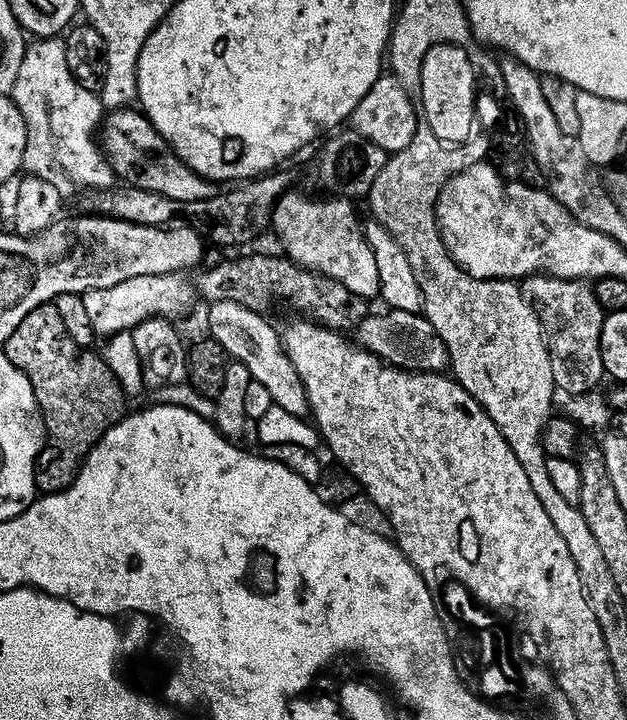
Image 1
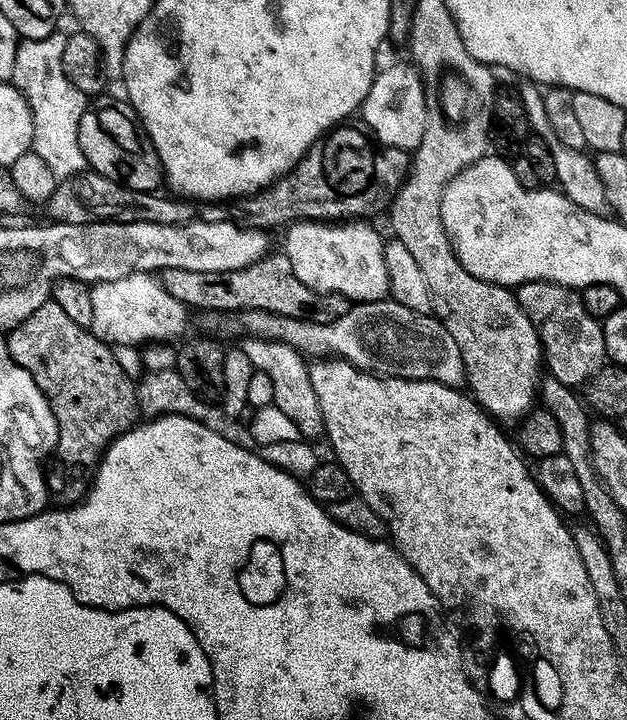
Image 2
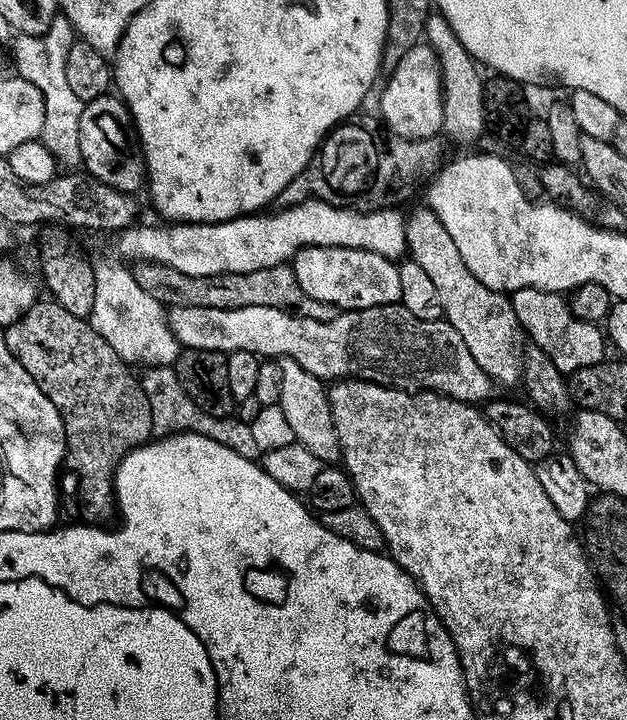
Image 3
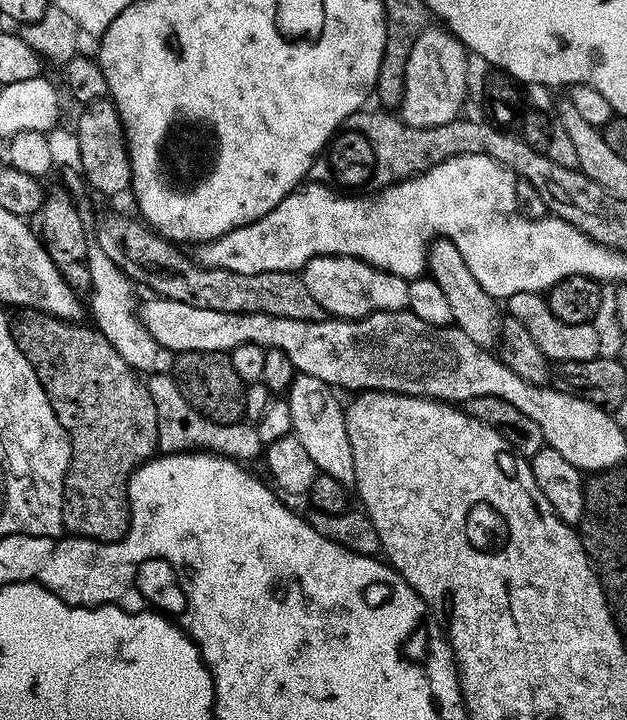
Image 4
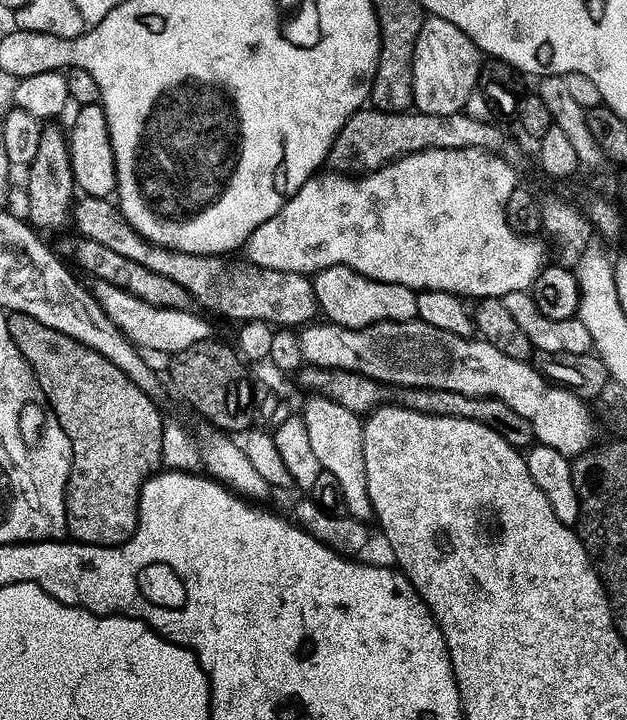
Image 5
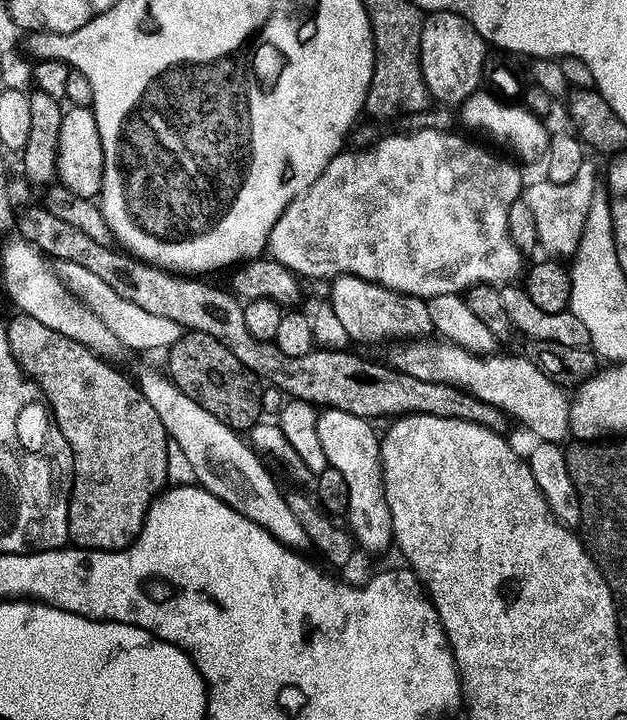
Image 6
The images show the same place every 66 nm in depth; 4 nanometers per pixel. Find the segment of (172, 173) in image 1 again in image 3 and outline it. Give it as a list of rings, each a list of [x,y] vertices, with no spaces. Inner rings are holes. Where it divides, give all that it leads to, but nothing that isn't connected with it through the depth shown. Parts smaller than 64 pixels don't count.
[[[105,94],[85,103],[79,120],[79,161],[87,175],[96,177],[119,192],[133,195],[145,185],[146,169],[143,152],[137,143],[128,138],[134,125],[124,101],[112,94]]]

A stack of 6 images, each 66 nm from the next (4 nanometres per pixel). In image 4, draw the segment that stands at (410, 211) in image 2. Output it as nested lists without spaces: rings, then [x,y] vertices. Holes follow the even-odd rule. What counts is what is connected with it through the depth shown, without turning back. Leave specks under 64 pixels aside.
[[[443,238],[433,239],[428,245],[426,268],[430,278],[442,286],[446,302],[450,302],[452,324],[464,331],[478,347],[491,349],[501,337],[502,308],[496,305],[499,304],[497,297],[486,294],[486,290],[478,286],[474,274],[470,274],[470,266],[466,266],[462,254],[458,254],[458,246]]]

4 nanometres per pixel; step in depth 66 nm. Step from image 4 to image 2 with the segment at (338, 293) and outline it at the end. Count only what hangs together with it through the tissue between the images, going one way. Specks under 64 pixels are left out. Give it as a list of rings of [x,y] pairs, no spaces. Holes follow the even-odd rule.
[[[297,220],[287,225],[283,233],[282,254],[290,258],[290,267],[298,282],[310,290],[342,294],[349,302],[383,300],[389,295],[390,286],[384,257],[385,241],[380,240],[379,234],[368,224],[371,223]]]

